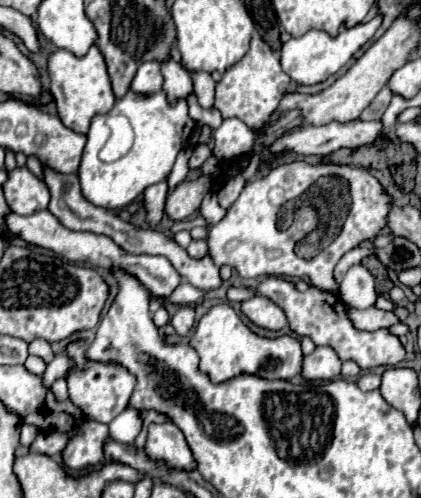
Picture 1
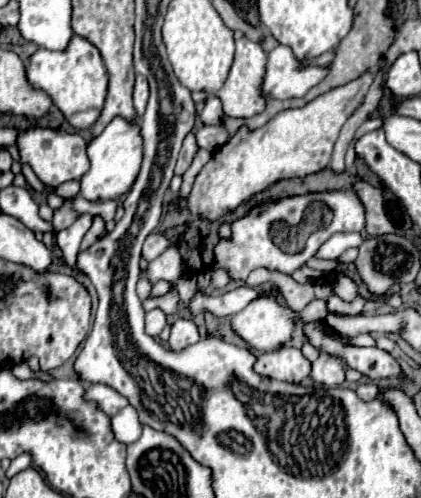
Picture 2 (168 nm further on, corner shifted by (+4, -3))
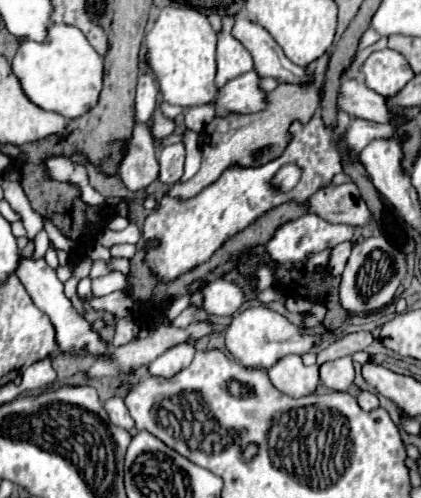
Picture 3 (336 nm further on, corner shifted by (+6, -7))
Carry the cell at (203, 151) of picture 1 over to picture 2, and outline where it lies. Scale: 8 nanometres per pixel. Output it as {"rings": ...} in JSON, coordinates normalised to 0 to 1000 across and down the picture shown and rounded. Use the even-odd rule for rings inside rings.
{"rings":[[[447,267],[442,279],[437,279],[437,287],[432,287],[428,315],[423,315],[423,327],[418,327],[418,339],[413,339],[418,351],[432,351],[451,335],[466,303],[470,303],[470,291],[466,291],[466,279],[461,279],[461,267]]]}

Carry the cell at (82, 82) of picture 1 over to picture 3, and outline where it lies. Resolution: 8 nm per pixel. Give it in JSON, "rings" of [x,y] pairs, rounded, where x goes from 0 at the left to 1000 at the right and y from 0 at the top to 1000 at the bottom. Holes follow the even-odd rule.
{"rings":[[[124,50],[109,86],[57,78],[29,122],[29,143],[81,211],[143,227],[157,239],[181,239],[214,223],[233,207],[242,179],[242,114],[223,102],[200,66],[166,50]]]}

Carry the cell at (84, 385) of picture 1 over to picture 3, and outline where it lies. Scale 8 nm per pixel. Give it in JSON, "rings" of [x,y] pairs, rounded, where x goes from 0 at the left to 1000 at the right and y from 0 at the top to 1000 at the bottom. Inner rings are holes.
{"rings":[[[266,797],[257,805],[247,805],[247,821],[257,825],[257,837],[271,853],[290,857],[290,861],[309,861],[318,857],[318,845],[309,841],[309,829],[304,829],[304,817],[299,809],[290,805],[290,797]]]}

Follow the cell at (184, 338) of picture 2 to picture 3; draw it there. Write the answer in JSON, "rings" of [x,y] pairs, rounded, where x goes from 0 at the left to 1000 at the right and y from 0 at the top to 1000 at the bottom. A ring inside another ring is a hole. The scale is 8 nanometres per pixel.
{"rings":[[[456,685],[423,689],[423,693],[404,697],[371,725],[356,729],[356,753],[375,753],[375,757],[418,753],[432,737],[451,733],[451,725],[461,717],[461,705],[466,705],[466,697],[461,697]]]}

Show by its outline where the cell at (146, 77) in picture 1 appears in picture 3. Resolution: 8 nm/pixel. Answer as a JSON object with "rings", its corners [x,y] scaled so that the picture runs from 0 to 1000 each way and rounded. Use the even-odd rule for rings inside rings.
{"rings":[[[333,151],[323,175],[323,243],[352,243],[371,215],[375,179],[361,151]]]}

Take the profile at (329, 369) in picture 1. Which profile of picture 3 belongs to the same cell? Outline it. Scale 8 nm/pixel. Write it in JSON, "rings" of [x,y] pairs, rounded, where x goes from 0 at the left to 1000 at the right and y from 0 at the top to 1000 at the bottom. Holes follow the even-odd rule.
{"rings":[[[831,717],[779,725],[760,733],[760,769],[789,785],[822,785],[841,765],[841,737]]]}

